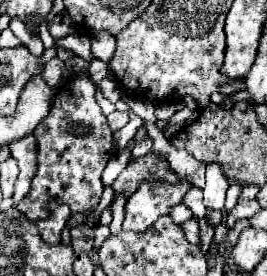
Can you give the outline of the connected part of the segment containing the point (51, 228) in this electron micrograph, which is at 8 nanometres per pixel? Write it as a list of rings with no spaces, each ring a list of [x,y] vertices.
[[[62,204],[60,208],[56,208],[46,220],[40,220],[36,222],[38,230],[40,230],[40,236],[48,242],[48,244],[58,244],[60,242],[60,232],[62,228],[66,226],[68,218],[72,216],[70,208],[66,208],[66,204]]]

